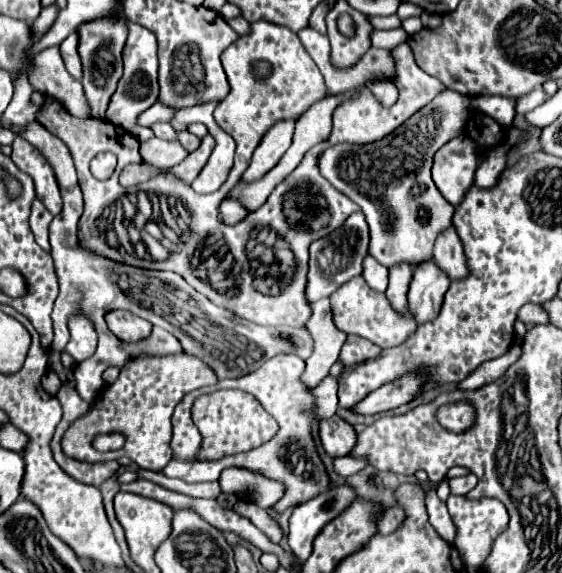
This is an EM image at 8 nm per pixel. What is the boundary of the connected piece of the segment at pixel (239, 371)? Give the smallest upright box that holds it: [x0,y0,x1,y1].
[20,123,312,403]

